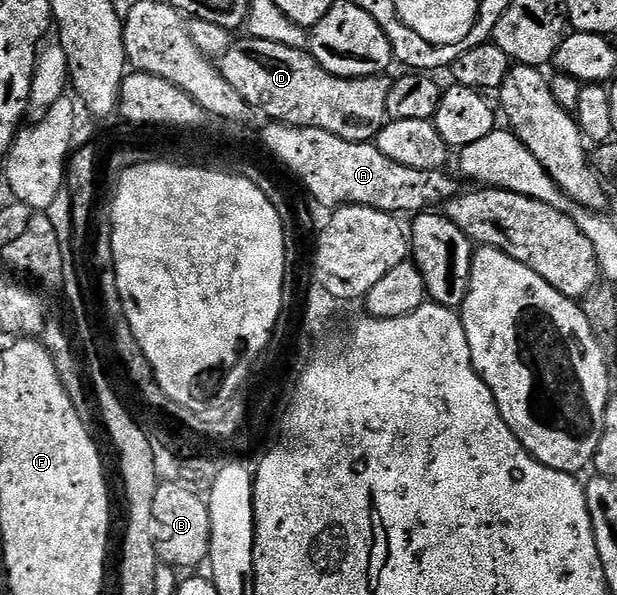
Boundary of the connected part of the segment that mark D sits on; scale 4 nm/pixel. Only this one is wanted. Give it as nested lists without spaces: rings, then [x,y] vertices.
[[[242,37],[233,41],[222,59],[222,73],[226,84],[246,100],[253,111],[265,114],[273,123],[283,123],[285,126],[298,126],[321,129],[341,137],[342,140],[352,142],[371,143],[379,134],[381,126],[386,122],[386,96],[390,85],[389,79],[384,76],[374,78],[343,78],[326,72],[312,59],[307,49],[295,50],[282,44],[274,44],[270,40],[261,38]]]

